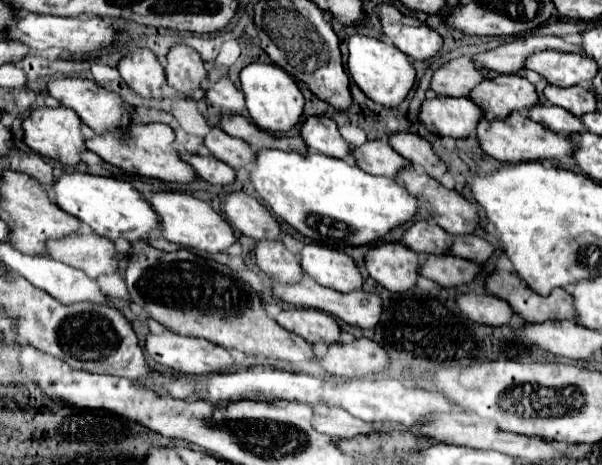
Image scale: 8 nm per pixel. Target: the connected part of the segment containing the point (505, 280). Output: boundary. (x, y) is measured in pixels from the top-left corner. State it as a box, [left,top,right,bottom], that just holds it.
[484,269,572,323]

